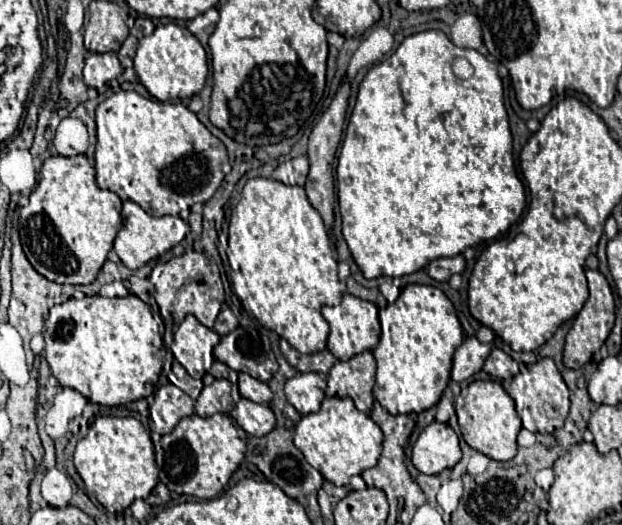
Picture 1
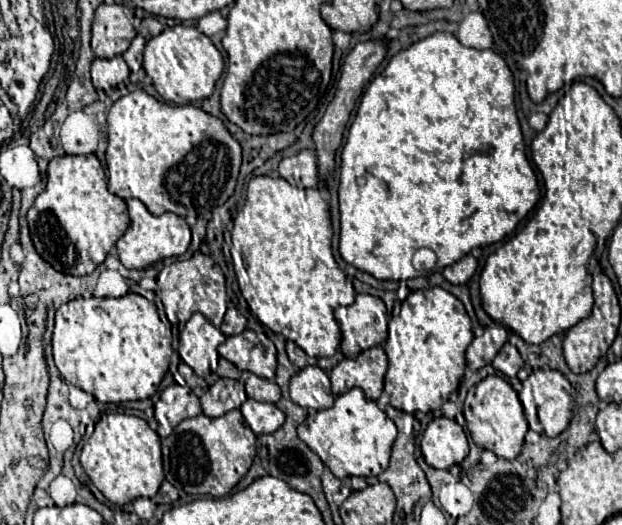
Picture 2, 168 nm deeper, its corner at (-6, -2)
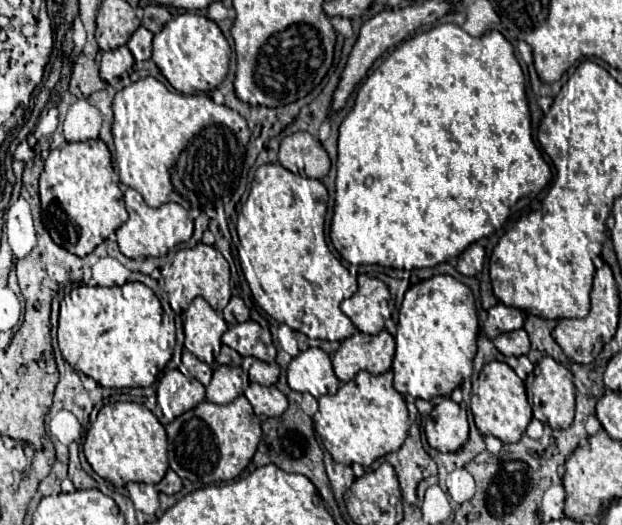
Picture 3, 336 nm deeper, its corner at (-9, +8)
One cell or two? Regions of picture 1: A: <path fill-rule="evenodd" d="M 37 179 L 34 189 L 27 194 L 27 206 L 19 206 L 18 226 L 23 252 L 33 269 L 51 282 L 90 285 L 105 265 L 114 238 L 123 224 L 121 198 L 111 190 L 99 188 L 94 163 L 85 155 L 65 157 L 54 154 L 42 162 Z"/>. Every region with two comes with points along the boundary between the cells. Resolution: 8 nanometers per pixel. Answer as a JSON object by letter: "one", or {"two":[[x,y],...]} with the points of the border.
{"A":"one"}

